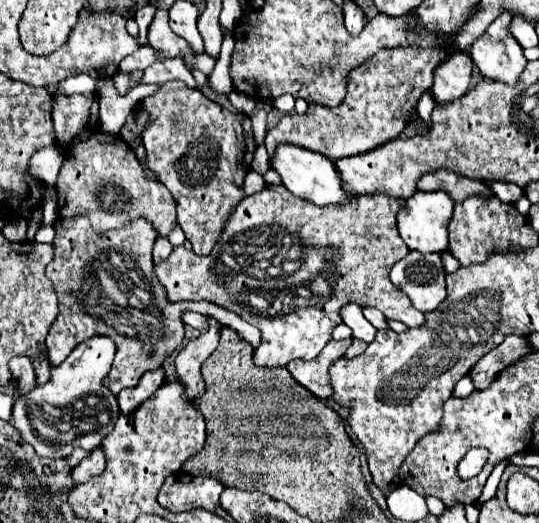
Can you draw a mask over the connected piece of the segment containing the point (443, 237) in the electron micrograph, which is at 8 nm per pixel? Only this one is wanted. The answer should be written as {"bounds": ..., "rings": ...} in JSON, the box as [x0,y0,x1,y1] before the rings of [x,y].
{"bounds":[398,191,454,253],"rings":[[[416,191],[406,203],[402,205],[398,213],[398,231],[400,237],[406,241],[406,245],[412,251],[420,253],[444,253],[448,251],[448,223],[452,217],[454,201],[444,191]]]}

